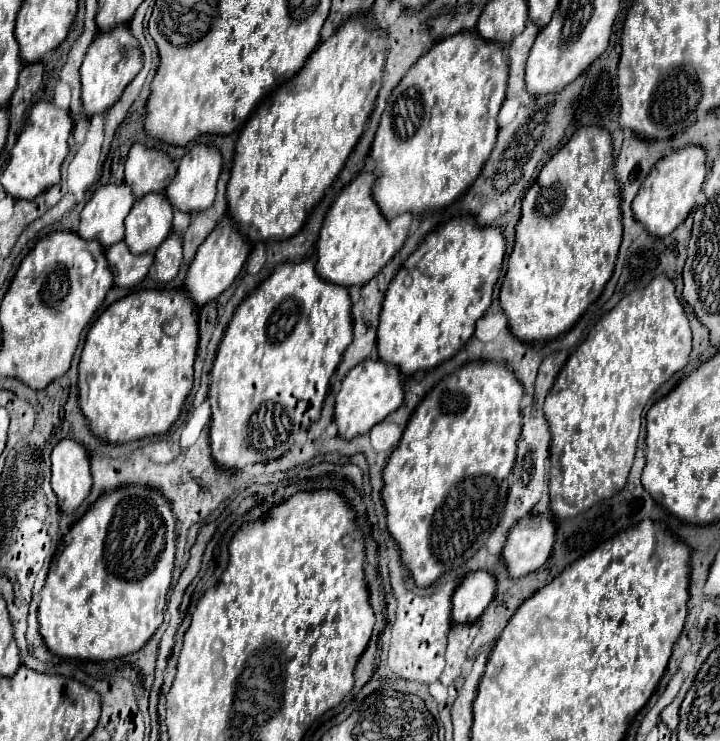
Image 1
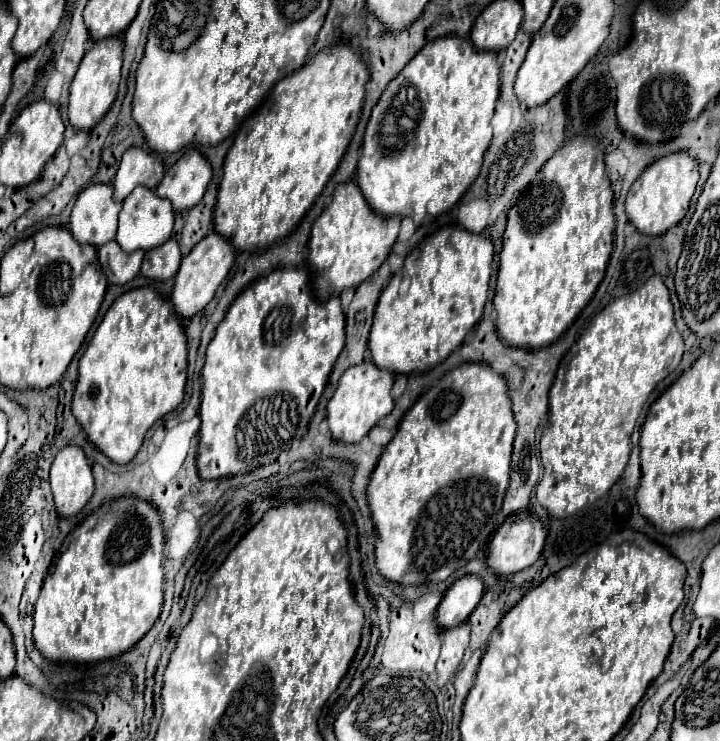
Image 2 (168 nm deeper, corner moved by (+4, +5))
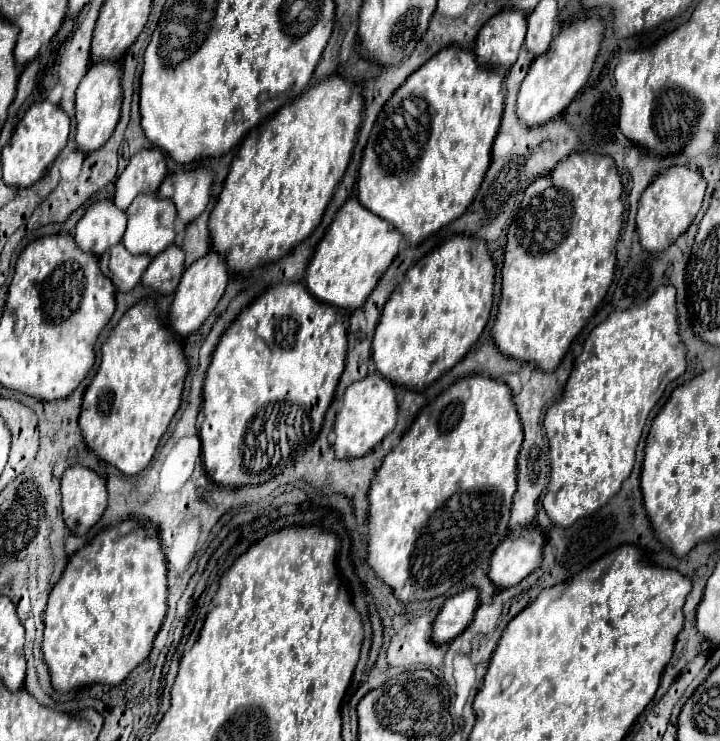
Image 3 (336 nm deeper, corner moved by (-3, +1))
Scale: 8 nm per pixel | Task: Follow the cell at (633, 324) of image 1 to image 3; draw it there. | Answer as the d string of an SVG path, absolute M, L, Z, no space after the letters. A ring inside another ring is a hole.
M671 284L657 288L657 292L641 304L611 312L607 320L587 336L561 400L547 410L543 420L551 458L550 480L543 508L555 526L569 528L569 524L593 514L619 492L623 480L631 474L635 464L635 448L645 420L665 392L667 384L685 372L685 356L687 348L679 336L675 286Z

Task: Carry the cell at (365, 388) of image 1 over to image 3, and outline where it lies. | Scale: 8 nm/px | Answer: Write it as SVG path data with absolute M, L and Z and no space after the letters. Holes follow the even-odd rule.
M371 374L365 380L353 382L343 396L343 408L335 418L335 454L337 458L359 458L373 450L393 428L397 418L395 386L381 374Z

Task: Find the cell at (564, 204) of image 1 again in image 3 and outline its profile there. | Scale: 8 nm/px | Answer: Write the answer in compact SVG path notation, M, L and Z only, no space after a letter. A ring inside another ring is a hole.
M591 152L569 154L549 176L543 176L525 190L521 208L507 232L505 264L501 272L503 290L493 326L495 344L505 356L533 362L543 370L557 368L613 280L615 246L623 226L621 192L623 186L613 158Z

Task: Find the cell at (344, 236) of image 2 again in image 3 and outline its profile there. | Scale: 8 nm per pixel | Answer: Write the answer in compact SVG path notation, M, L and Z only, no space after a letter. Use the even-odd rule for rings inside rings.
M351 196L337 216L333 218L331 226L327 228L323 240L319 242L313 260L307 268L307 288L309 292L331 306L355 310L359 308L369 292L377 286L377 280L385 274L399 252L399 242L403 240L401 232L389 228L379 216L367 212L361 202Z

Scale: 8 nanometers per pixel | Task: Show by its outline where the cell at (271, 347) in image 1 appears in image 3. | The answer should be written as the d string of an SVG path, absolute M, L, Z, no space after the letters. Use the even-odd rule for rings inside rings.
M299 282L271 286L265 294L261 294L247 308L243 308L239 312L239 316L233 320L233 324L221 336L221 340L213 352L211 366L207 370L205 384L203 384L203 422L199 428L199 438L201 438L203 466L205 466L207 478L219 486L235 486L235 488L247 486L247 484L261 484L261 482L267 482L267 480L275 478L277 474L281 474L289 462L297 460L315 442L315 438L321 430L325 410L329 408L329 404L333 400L339 376L343 372L345 354L347 354L347 312L341 308L329 308L329 304L321 304L319 300L313 300L313 296L309 296L307 288Z

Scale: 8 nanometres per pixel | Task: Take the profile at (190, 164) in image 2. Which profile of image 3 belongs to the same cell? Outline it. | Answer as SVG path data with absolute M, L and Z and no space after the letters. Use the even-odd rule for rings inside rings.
M203 166L189 172L175 172L163 180L157 196L171 198L179 212L179 220L183 224L189 224L207 208L211 182L213 172Z

